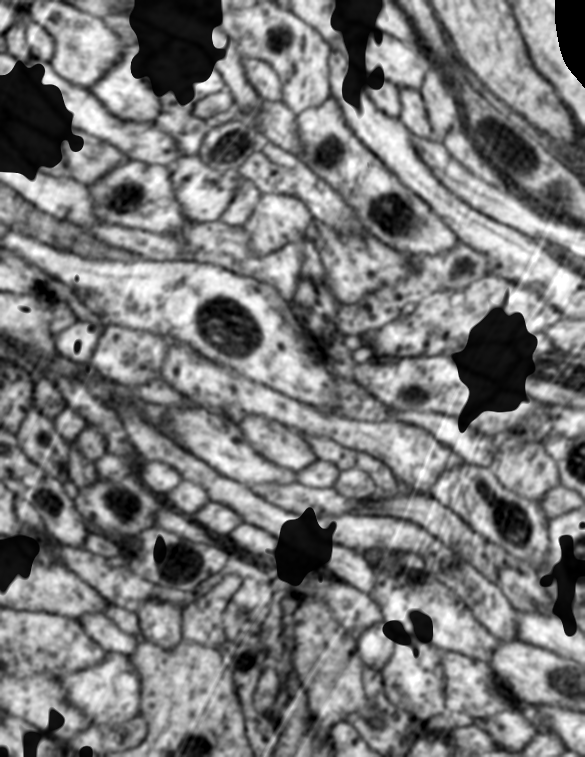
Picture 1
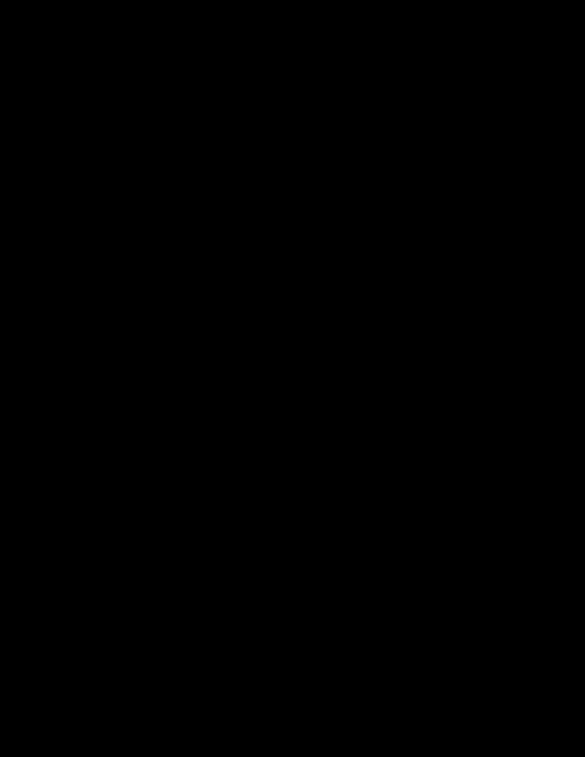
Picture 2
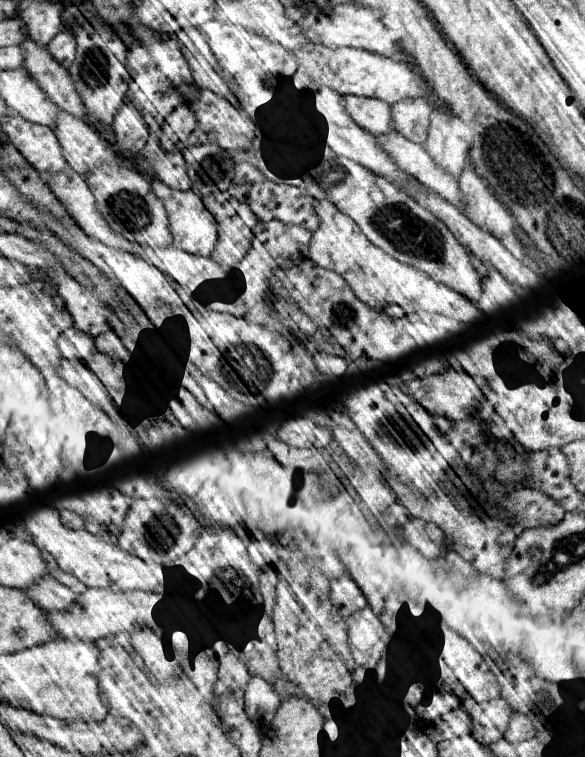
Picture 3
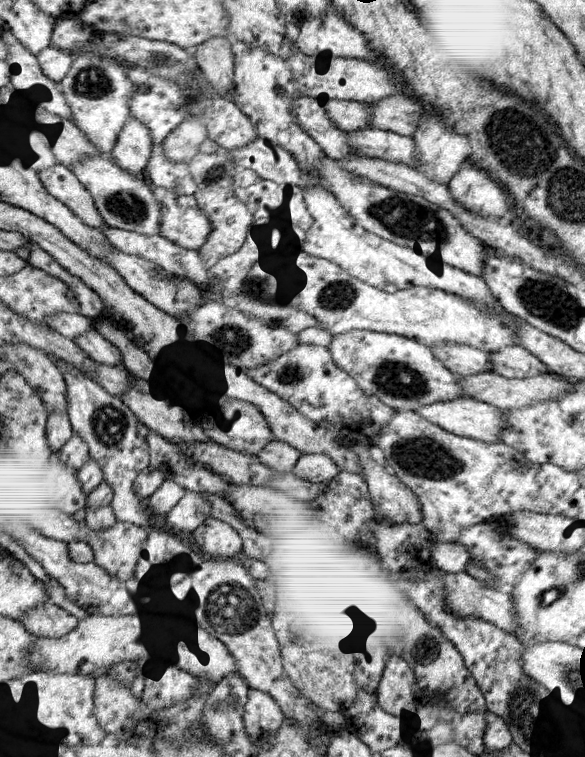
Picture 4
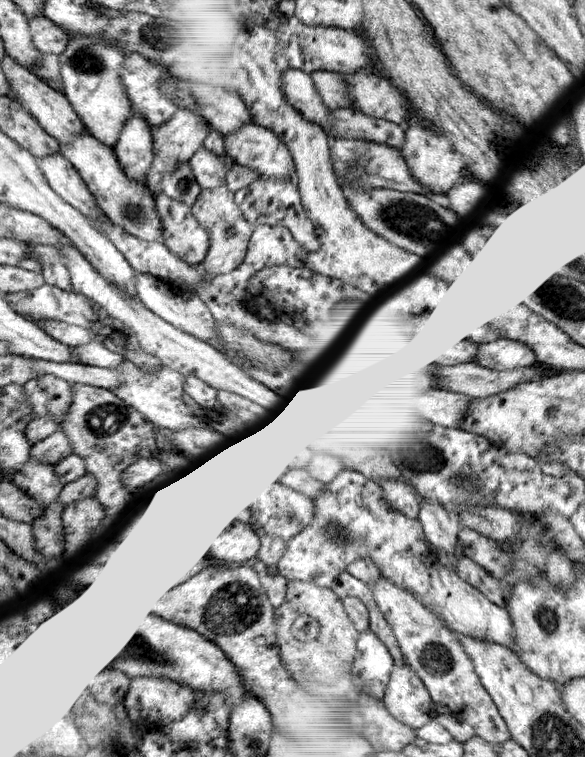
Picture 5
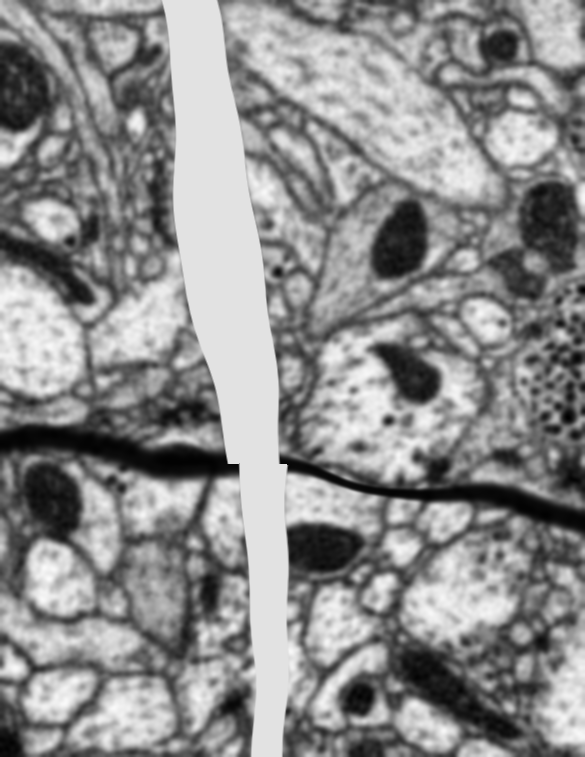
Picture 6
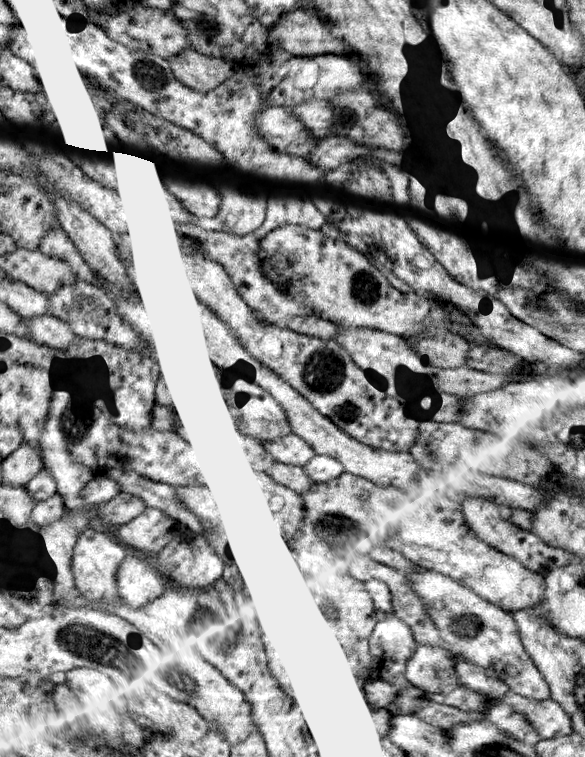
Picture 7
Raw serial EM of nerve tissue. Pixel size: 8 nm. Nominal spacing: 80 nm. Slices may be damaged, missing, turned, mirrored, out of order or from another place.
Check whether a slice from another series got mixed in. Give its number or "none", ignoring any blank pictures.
6

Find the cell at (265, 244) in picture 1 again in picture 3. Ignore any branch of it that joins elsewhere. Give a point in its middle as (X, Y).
(275, 245)

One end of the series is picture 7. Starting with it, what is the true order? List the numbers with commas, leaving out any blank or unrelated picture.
7, 5, 4, 3, 1

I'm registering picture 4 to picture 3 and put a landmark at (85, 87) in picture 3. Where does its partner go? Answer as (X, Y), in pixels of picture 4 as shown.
(83, 99)

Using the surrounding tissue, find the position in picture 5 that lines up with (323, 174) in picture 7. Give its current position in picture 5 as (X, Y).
(319, 143)

